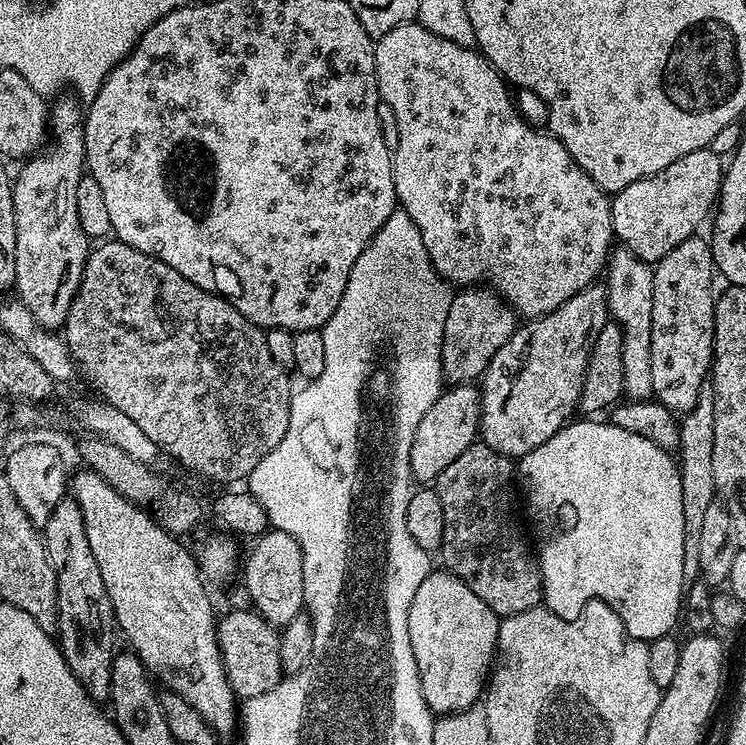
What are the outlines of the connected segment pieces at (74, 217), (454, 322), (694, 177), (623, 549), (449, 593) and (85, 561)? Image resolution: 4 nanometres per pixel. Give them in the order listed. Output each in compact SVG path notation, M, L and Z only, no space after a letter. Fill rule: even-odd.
M71 95L59 97L50 108L50 143L39 154L25 159L19 165L20 173L12 180L14 202L14 285L15 295L34 314L34 318L49 330L63 329L70 314L76 292L84 277L84 267L90 251L90 237L78 222L78 182L86 175L84 162L84 112Z
M468 286L457 291L450 302L450 314L446 314L446 326L442 334L442 370L449 385L469 384L483 377L490 358L502 350L518 327L518 317L495 292L484 286Z
M709 147L699 148L690 154L682 154L678 162L670 162L666 170L658 170L650 178L642 178L638 182L630 182L622 191L611 197L612 202L612 234L623 247L629 248L639 260L656 265L678 242L686 242L686 238L697 235L701 231L700 223L709 219L720 199L720 187L724 181L726 164L721 156Z
M580 418L569 422L554 434L554 438L546 438L538 450L530 450L530 454L519 457L518 484L524 487L524 500L528 503L528 512L536 523L536 532L540 535L540 552L538 548L538 563L540 565L540 587L542 600L547 608L558 618L576 620L582 610L591 600L598 599L606 602L618 614L622 626L635 640L651 642L669 635L675 624L682 620L682 605L685 590L682 584L682 478L680 477L679 463L673 453L662 446L654 446L650 438L642 438L642 434L634 434L625 428L614 426L611 422L599 424L596 418Z
M434 570L426 579L424 579L422 586L418 586L418 590L410 602L410 610L408 611L408 629L410 630L410 646L414 650L414 662L418 662L418 674L420 675L420 681L422 682L422 694L426 698L428 708L431 712L434 714L464 712L468 708L473 707L473 705L481 699L496 655L496 643L498 642L500 621L501 617L496 616L494 610L490 610L490 606L486 606L486 602L482 602L482 598L478 598L478 594L474 594L474 590L470 590L470 586L466 586L466 582L462 582L450 571Z
M75 498L62 499L58 506L54 506L54 514L50 514L48 521L42 525L42 539L56 579L56 621L60 652L90 699L107 701L112 695L112 603L110 594L106 594L106 585L102 583L98 561L90 550L86 522L82 522L82 510Z

